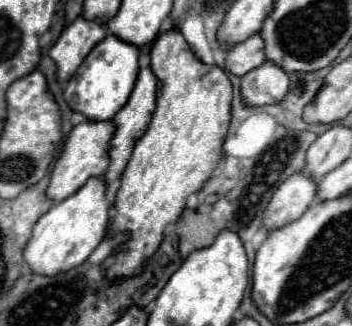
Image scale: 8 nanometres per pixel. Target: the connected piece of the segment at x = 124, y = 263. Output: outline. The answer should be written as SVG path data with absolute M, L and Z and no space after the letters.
M177 28L159 34L157 40L151 44L151 68L159 80L157 110L153 112L147 132L135 144L131 160L121 178L121 188L115 196L117 216L111 226L125 230L129 238L115 250L119 254L119 260L107 268L107 276L111 278L137 276L143 272L147 260L163 240L165 226L181 216L187 198L203 188L205 180L213 174L215 166L219 164L219 158L223 154L223 140L227 136L231 120L233 86L229 82L229 76L223 68L201 62Z

